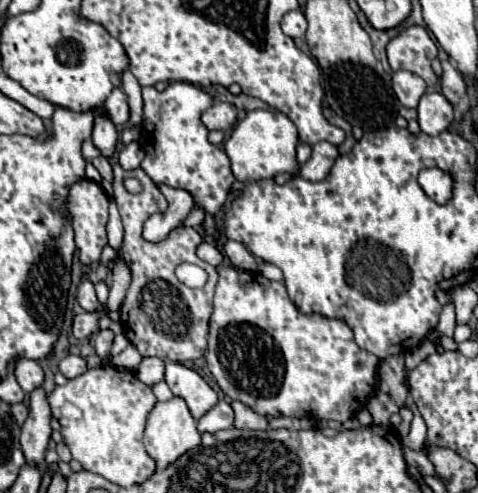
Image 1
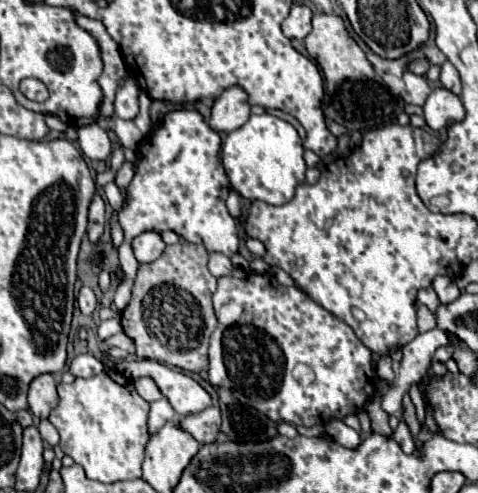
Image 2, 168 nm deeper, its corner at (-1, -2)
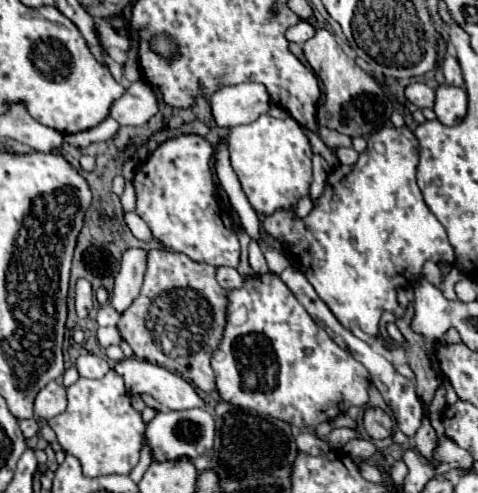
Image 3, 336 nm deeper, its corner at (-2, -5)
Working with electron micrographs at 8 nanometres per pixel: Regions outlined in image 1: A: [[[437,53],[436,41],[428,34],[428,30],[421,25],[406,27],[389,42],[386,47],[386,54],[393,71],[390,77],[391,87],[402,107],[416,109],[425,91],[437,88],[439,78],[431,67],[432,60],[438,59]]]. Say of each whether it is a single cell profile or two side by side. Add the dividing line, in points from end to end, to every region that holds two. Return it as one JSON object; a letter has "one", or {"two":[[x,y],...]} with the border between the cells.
{"A":{"two":[[393,72],[399,69],[412,71],[429,88]]}}

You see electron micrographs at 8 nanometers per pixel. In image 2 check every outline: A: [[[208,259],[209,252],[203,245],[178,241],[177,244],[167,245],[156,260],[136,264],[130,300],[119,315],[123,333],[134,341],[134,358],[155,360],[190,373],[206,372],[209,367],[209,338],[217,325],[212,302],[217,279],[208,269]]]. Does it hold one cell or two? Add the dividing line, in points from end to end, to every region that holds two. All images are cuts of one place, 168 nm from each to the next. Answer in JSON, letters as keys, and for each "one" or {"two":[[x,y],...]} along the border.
{"A":"one"}

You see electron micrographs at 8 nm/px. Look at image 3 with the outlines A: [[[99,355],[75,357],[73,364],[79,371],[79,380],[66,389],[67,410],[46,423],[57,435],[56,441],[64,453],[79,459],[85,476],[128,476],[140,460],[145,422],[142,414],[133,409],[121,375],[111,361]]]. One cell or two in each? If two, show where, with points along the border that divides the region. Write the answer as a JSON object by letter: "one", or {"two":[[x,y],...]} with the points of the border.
{"A":{"two":[[111,366],[100,377],[89,378],[79,376]]}}

